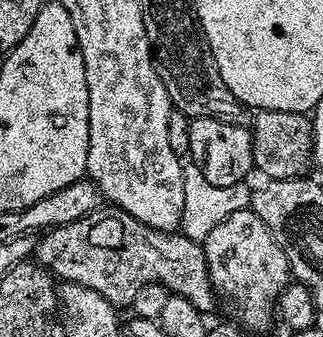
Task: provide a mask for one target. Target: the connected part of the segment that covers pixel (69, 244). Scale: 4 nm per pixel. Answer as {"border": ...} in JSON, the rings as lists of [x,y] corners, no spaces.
{"border":[[[110,204],[100,205],[81,220],[46,231],[36,241],[33,258],[56,279],[89,288],[116,308],[130,308],[137,300],[137,292],[154,282],[161,283],[172,295],[184,297],[199,311],[209,312],[217,303],[200,243],[189,240],[182,232],[149,228],[129,212]]]}

